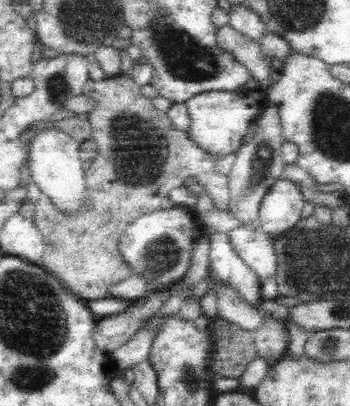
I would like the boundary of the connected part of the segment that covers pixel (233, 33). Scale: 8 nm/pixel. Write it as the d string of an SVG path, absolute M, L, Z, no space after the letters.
M230 24L217 27L219 47L230 53L250 74L262 80L268 79L267 61L260 56L257 41L234 29Z

